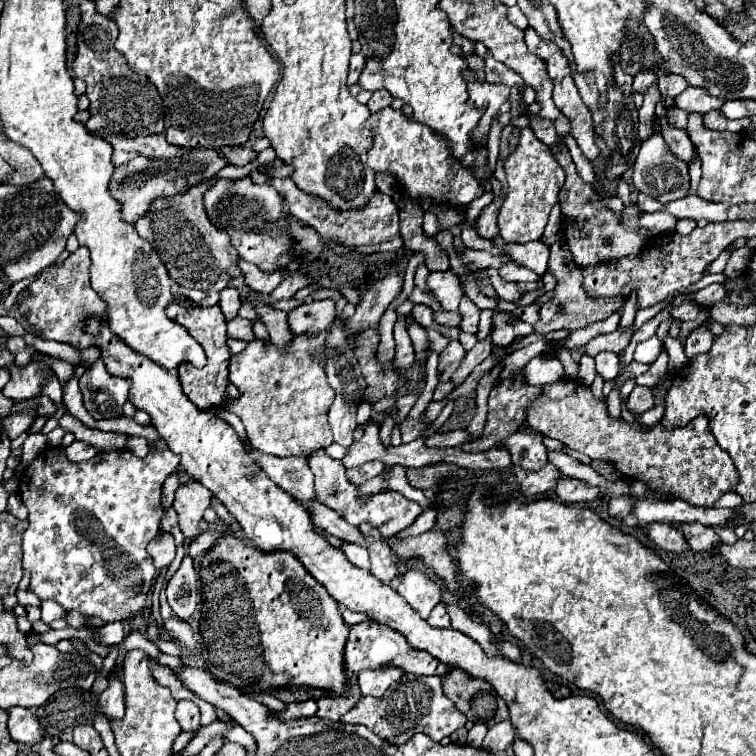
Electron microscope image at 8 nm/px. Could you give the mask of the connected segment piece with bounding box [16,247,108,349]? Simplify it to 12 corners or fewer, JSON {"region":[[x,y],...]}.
{"region":[[90,251],[44,269],[18,299],[40,339],[86,349],[108,325],[88,281]]}

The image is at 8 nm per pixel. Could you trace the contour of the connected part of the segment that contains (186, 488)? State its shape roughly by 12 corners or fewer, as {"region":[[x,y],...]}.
{"region":[[192,477],[178,485],[174,509],[184,537],[200,533],[198,521],[212,493]]}

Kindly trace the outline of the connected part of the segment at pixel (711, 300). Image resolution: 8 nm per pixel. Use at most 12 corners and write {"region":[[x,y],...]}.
{"region":[[713,283],[695,293],[699,305],[712,306],[725,297],[722,284]]}

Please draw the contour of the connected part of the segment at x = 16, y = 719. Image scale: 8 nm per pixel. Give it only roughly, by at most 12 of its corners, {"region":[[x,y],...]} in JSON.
{"region":[[26,707],[8,709],[8,729],[18,743],[40,743],[44,727]]}

